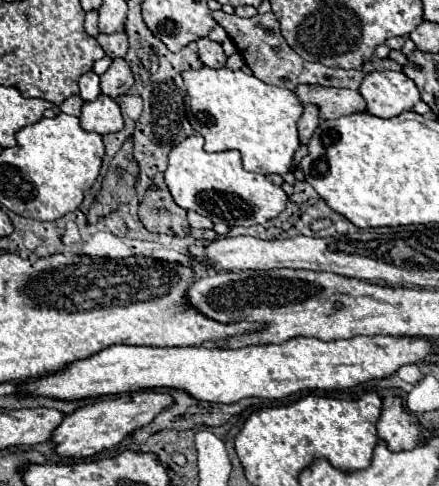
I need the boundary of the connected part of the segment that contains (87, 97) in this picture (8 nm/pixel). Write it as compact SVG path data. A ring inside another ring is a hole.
M93 71L83 73L83 75L79 77L79 97L81 97L83 101L95 101L99 95L101 95L99 75L95 75Z

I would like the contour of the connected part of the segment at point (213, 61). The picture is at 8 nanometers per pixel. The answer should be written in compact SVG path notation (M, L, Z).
M199 39L197 41L197 55L201 59L201 63L205 67L211 67L211 69L219 69L219 67L225 67L225 53L221 49L221 43L217 41L211 41L211 39Z

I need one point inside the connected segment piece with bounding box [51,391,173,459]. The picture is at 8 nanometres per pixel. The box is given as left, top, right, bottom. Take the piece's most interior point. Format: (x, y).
(101, 425)

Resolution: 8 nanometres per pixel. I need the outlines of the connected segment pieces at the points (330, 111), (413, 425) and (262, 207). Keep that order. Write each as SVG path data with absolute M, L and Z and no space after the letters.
M299 85L295 89L299 101L311 103L319 107L321 119L337 119L343 115L363 113L365 111L365 99L359 91L351 89L335 89L335 87L321 87L321 85Z
M395 397L393 403L387 409L383 409L377 421L377 435L387 445L387 449L395 453L415 449L421 443L419 421L415 415L403 409L399 397Z
M193 135L175 145L169 153L169 165L165 171L165 183L183 209L197 211L213 223L225 223L229 227L257 225L277 217L287 203L287 195L281 187L267 181L261 173L249 173L241 165L239 151L207 153L203 151L203 137Z

